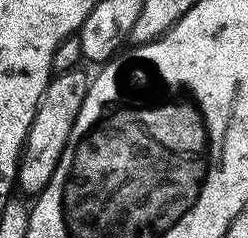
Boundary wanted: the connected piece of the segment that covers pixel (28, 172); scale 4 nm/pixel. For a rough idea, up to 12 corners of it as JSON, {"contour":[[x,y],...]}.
{"contour":[[83,69],[55,75],[33,113],[17,187],[49,185],[87,96]]}

